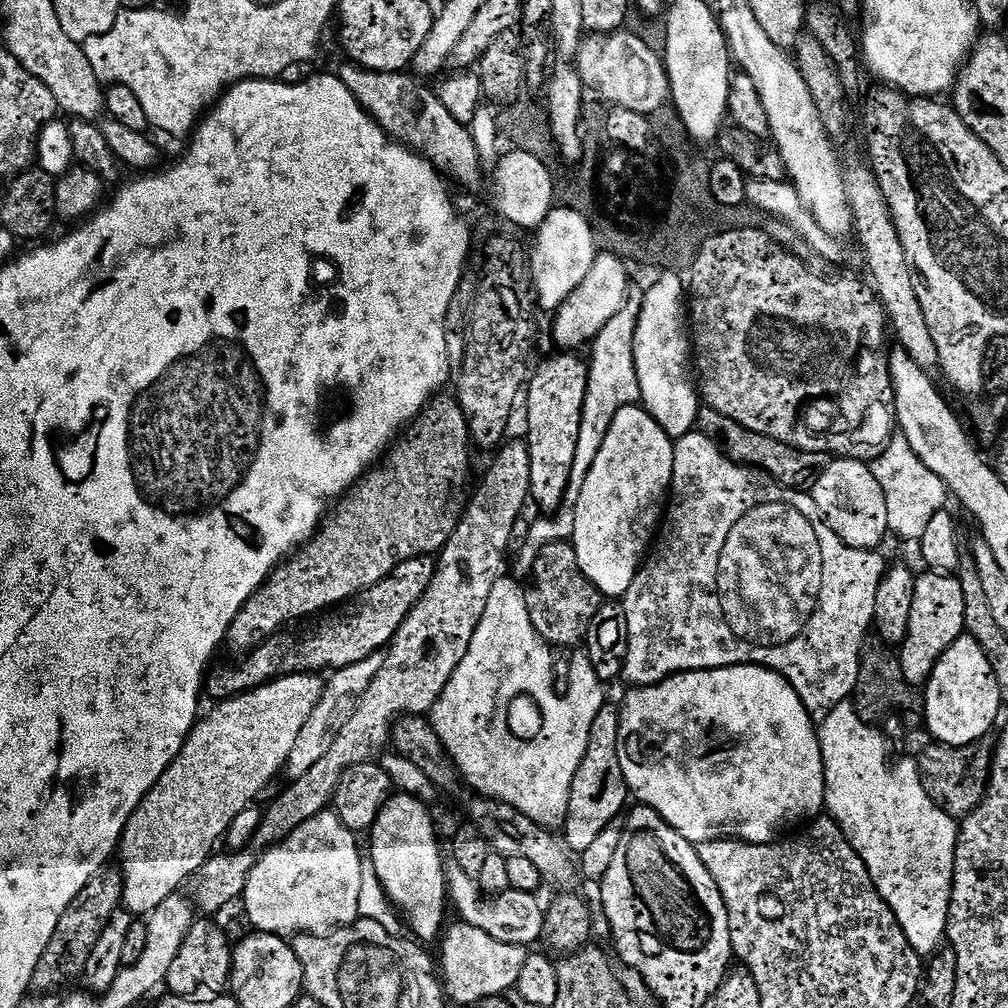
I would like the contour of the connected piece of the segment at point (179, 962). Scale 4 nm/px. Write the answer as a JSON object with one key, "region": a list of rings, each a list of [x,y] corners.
{"region":[[[208,918],[197,919],[180,941],[166,981],[167,991],[171,995],[190,1002],[214,1002],[229,991],[234,944],[228,941],[227,934],[218,925],[211,922]]]}

